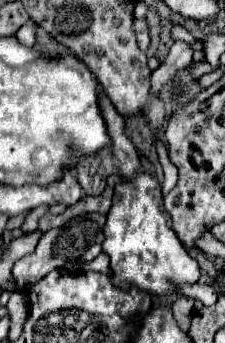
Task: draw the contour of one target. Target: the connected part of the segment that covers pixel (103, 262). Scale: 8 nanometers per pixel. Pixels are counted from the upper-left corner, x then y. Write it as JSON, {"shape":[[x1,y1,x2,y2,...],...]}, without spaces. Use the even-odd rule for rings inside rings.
{"shape":[[99,253,93,261,89,261,87,265,83,265,81,271,99,271,99,273,107,273,111,275,111,267,109,267,109,259,105,253]]}

